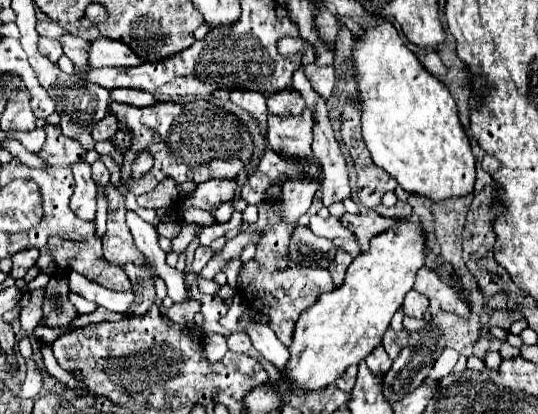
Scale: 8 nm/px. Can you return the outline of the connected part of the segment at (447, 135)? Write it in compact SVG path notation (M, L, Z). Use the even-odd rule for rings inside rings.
M393 24L371 26L353 40L353 72L363 104L363 140L377 166L387 170L407 192L445 200L465 196L475 184L475 158L459 122L447 86L425 70L403 44Z

